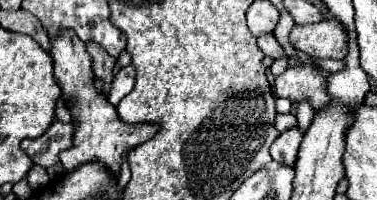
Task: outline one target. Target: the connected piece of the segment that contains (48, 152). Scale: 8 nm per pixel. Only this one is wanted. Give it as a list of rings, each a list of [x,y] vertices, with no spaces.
[[[53,121],[51,127],[37,139],[25,139],[21,149],[41,167],[51,167],[59,163],[59,153],[73,145],[73,125],[63,121]]]

